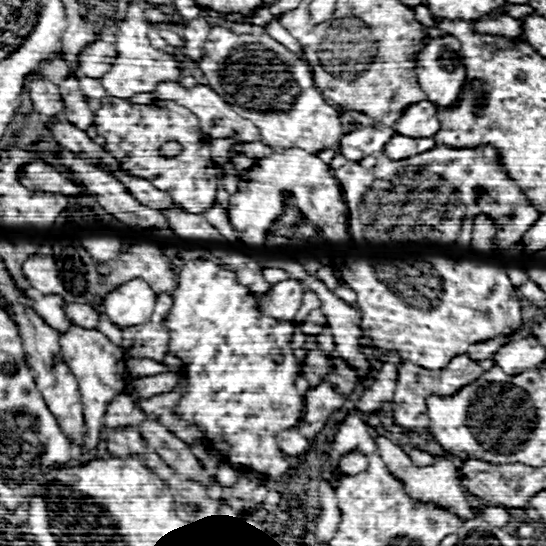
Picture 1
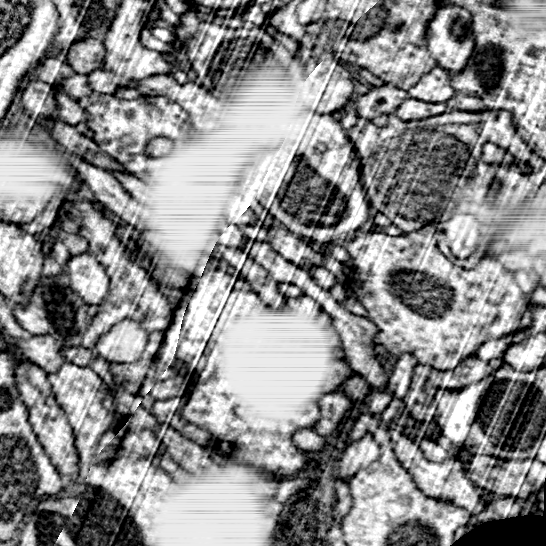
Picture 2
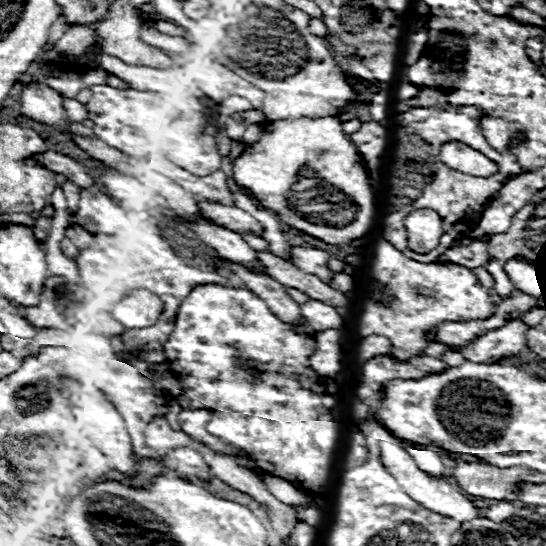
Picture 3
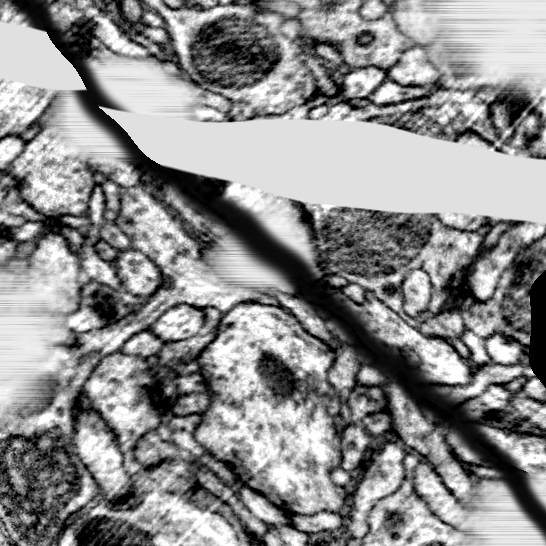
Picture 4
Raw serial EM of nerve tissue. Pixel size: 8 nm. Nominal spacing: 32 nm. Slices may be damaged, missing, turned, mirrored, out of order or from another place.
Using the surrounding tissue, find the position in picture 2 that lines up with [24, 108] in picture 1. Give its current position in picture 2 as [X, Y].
[13, 105]

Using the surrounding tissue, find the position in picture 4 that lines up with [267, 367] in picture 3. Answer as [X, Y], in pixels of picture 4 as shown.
[291, 378]

